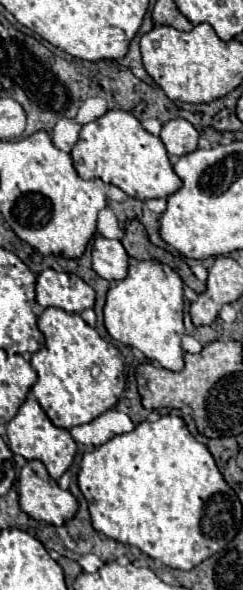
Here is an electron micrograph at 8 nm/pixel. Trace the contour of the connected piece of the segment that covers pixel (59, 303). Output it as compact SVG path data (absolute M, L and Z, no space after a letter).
M51 268L37 276L37 302L43 308L55 306L65 312L81 312L93 308L95 292L75 274L55 272Z

